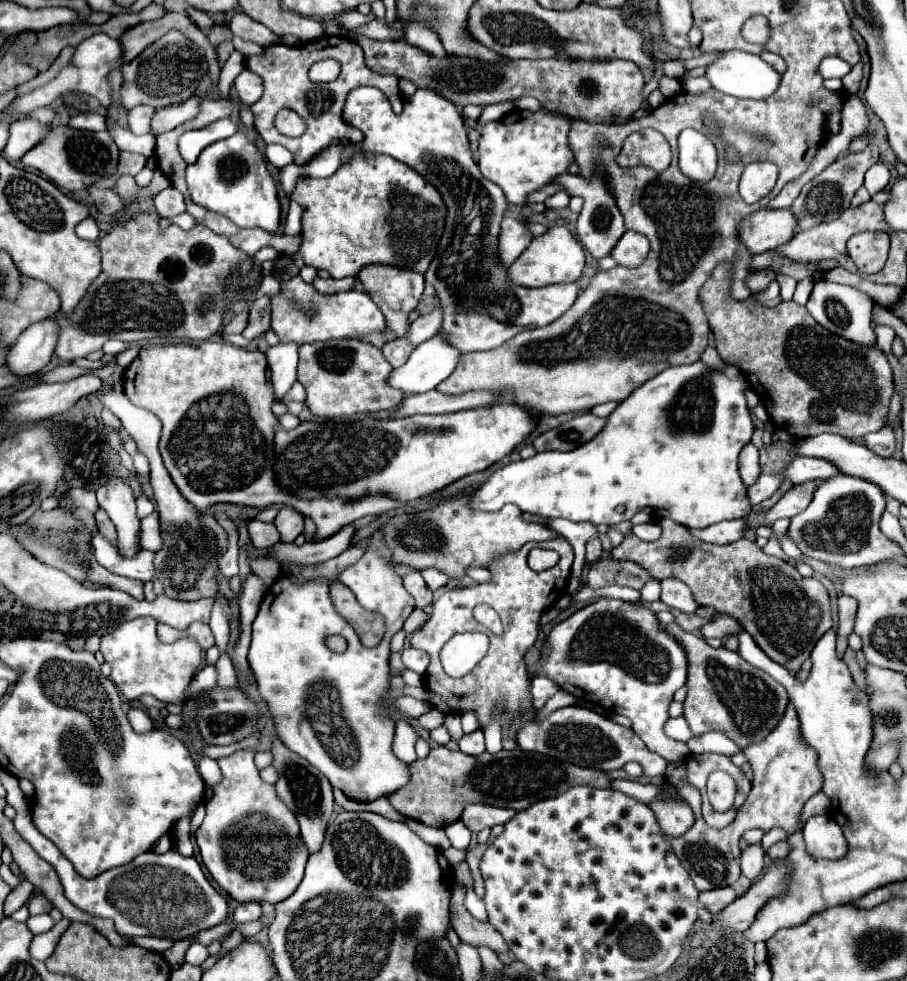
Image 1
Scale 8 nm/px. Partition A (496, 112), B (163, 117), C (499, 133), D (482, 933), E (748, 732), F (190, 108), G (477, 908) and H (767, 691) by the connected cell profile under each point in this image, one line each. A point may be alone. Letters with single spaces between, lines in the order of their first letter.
A
B F
C
D
E H
G

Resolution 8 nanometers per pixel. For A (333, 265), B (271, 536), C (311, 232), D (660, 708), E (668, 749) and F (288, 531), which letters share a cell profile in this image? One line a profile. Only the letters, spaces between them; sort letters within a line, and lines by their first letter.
A C
B
D E
F

